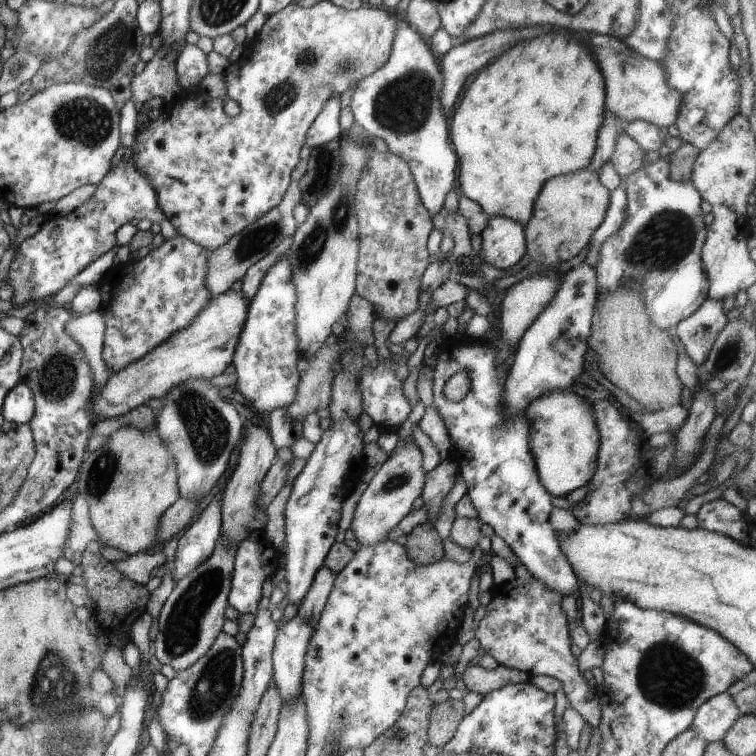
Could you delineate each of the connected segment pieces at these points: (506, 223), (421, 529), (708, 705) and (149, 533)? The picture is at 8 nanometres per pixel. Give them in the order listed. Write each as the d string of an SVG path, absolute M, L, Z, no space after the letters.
M493 216L480 233L481 261L499 270L509 269L525 254L524 226L518 221Z
M420 523L405 536L404 552L414 564L427 565L442 559L442 542L433 527Z
M724 691L697 708L689 728L705 742L719 741L739 716L732 697Z
M130 427L117 430L95 452L86 454L79 468L77 493L87 501L89 522L99 541L125 555L137 555L159 546L157 530L163 512L179 498L176 484L176 465L161 444L156 429L139 431Z

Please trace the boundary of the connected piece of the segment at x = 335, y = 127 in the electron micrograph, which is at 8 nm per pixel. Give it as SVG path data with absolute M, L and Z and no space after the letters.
M333 94L324 105L324 108L317 114L315 120L306 133L304 146L313 149L314 147L326 144L337 139L340 136L341 128L339 128L338 117L340 111L340 96Z

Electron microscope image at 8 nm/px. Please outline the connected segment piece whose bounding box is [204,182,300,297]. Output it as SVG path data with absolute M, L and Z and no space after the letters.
M291 182L283 194L282 200L263 214L258 220L233 234L227 242L208 252L207 270L204 277L204 288L214 297L225 293L237 279L241 279L251 264L260 260L269 250L272 250L283 237L291 235L296 230L297 223L292 218L292 207L300 201L300 191L296 182Z

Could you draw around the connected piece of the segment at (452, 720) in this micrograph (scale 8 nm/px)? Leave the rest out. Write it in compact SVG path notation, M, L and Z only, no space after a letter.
M469 691L461 700L451 700L435 704L428 713L428 728L426 742L440 750L452 737L459 722L467 716L483 695Z

